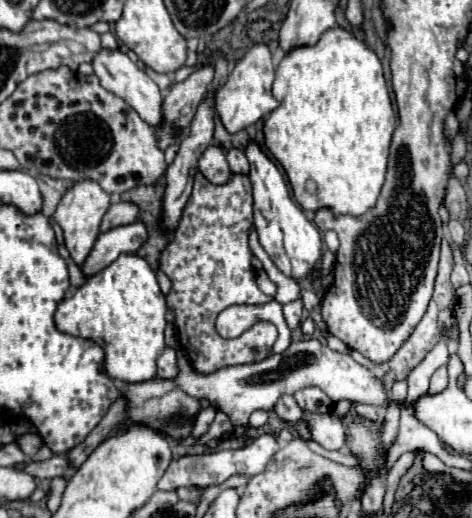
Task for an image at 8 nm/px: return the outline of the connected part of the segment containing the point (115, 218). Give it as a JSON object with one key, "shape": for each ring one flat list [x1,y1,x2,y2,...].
{"shape":[[132,202,112,204,102,220,100,232,106,232,110,228,118,228,124,224,132,224,132,222,136,222,136,216,138,216,138,206,134,206]]}

